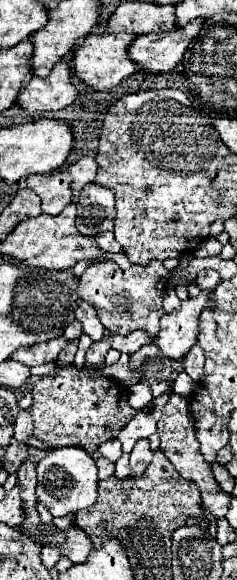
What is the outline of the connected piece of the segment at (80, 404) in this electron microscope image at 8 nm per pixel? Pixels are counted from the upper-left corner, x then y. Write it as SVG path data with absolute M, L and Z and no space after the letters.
M73 364L71 366L61 366L53 374L39 378L33 384L31 396L33 396L33 406L29 408L29 412L31 412L33 428L35 428L33 436L37 440L41 440L47 446L47 450L67 448L67 446L81 446L83 450L87 450L89 456L99 456L97 448L103 442L115 440L119 436L119 432L129 424L129 420L137 414L137 410L133 410L129 406L127 390L117 380L89 374L85 368L75 368Z

